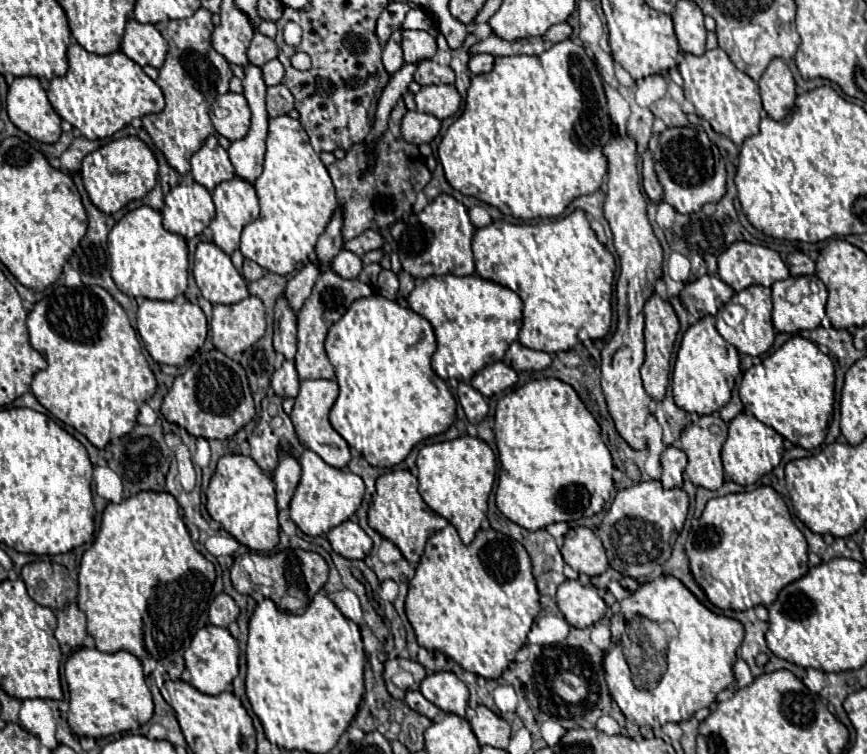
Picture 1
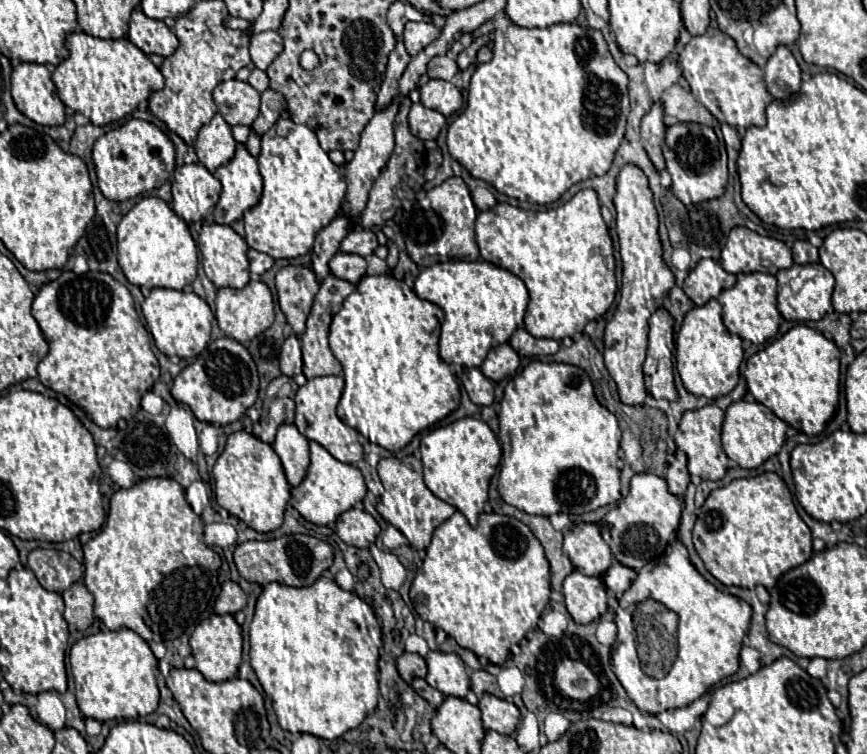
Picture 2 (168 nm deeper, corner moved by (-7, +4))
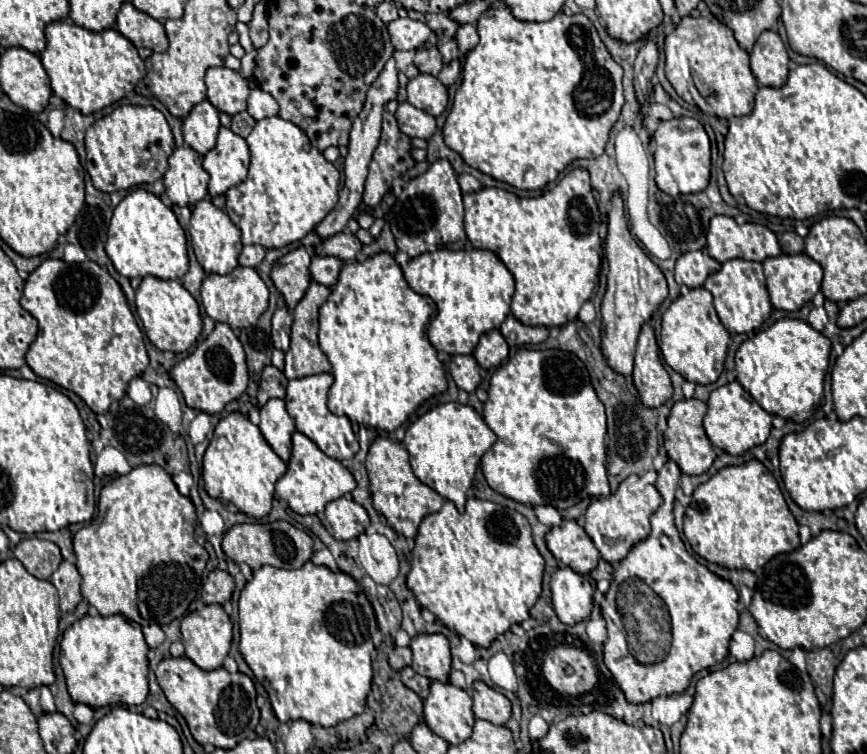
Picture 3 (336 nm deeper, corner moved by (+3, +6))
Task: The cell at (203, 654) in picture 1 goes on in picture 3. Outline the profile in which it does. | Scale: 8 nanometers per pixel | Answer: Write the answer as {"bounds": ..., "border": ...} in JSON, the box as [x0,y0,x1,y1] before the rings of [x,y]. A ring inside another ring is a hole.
{"bounds":[182,604,233,668],"border":[[[208,604],[182,620],[182,644],[186,656],[200,668],[222,666],[230,650],[233,624],[220,604]]]}

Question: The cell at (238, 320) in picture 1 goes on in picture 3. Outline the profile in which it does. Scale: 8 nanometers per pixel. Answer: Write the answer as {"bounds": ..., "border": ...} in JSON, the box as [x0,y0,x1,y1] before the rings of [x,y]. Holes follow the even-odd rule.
{"bounds":[200,266,268,328],"border":[[[236,266],[230,274],[208,274],[200,288],[202,304],[206,314],[216,322],[226,322],[230,328],[246,328],[250,324],[256,324],[260,314],[268,306],[268,288],[264,280],[258,276],[254,268],[248,266]]]}

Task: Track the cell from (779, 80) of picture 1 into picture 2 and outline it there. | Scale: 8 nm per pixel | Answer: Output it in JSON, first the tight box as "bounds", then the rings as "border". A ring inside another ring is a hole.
{"bounds":[764,46,800,100],"border":[[[780,46],[764,66],[766,88],[772,98],[788,100],[800,90],[800,66],[786,46]]]}

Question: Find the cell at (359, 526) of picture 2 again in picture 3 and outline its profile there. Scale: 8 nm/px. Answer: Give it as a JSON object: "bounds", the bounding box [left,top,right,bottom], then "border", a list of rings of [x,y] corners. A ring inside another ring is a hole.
{"bounds":[322,496,370,540],"border":[[[342,496],[326,506],[322,524],[336,540],[350,540],[358,538],[370,526],[370,518],[364,506]]]}

